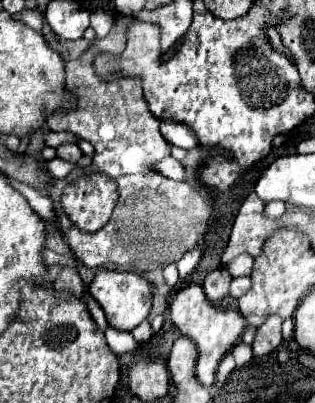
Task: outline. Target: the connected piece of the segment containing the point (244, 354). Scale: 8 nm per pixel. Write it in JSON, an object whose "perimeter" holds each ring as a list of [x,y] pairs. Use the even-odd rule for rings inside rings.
{"perimeter":[[[237,342],[235,348],[231,350],[231,354],[233,354],[237,366],[243,366],[243,364],[247,364],[247,362],[253,358],[253,350],[251,350],[251,346],[245,344],[245,342]]]}

